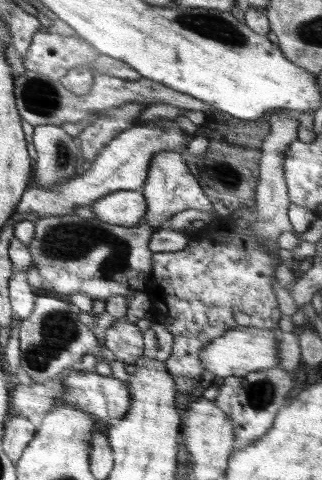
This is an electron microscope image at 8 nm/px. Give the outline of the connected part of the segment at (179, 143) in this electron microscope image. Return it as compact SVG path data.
M158 118L155 121L145 121L122 130L111 139L94 158L90 169L71 177L68 182L62 182L51 188L29 188L20 200L17 213L37 213L37 219L66 216L73 214L75 207L96 203L98 200L115 191L137 191L146 183L148 170L153 156L161 151L180 151L185 153L185 133L175 119Z

